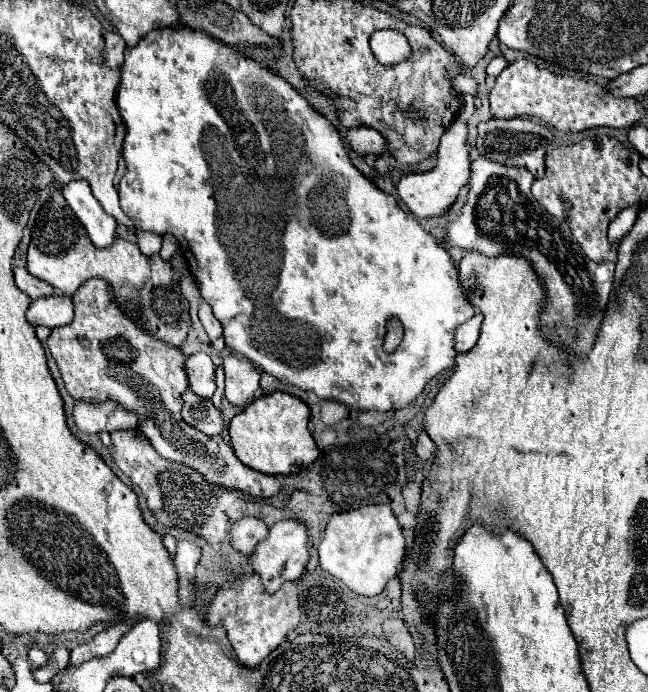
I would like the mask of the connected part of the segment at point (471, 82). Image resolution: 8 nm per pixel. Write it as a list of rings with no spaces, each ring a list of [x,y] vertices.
[[[457,76],[455,80],[453,80],[453,88],[455,90],[459,90],[463,96],[465,94],[471,94],[471,96],[475,96],[477,92],[479,92],[479,84],[477,84],[477,80],[473,78],[473,76]]]

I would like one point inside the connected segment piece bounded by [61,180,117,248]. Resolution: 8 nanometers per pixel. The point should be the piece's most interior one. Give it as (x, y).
(100, 226)

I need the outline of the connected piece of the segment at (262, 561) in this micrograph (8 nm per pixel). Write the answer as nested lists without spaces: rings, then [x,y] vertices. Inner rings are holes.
[[[281,520],[269,528],[269,536],[259,542],[255,552],[249,556],[249,564],[259,574],[263,588],[275,592],[283,582],[297,580],[305,572],[307,558],[307,528],[299,520]]]

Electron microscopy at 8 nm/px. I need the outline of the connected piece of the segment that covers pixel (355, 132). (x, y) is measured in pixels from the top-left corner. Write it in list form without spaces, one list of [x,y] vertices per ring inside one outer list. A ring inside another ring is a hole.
[[[351,128],[345,134],[347,142],[357,154],[381,154],[385,150],[385,138],[371,128]]]

